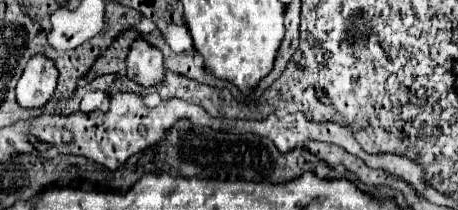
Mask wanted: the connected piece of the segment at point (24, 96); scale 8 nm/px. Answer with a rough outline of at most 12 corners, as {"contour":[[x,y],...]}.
{"contour":[[34,56],[16,86],[22,108],[42,108],[54,94],[58,70]]}

